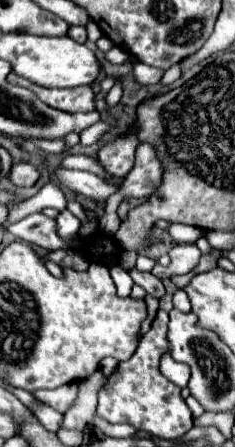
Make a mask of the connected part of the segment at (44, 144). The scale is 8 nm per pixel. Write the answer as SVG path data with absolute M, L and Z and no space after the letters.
M32 139L32 143L42 149L44 153L62 153L64 151L64 141L54 139L54 141L42 141L42 139Z

